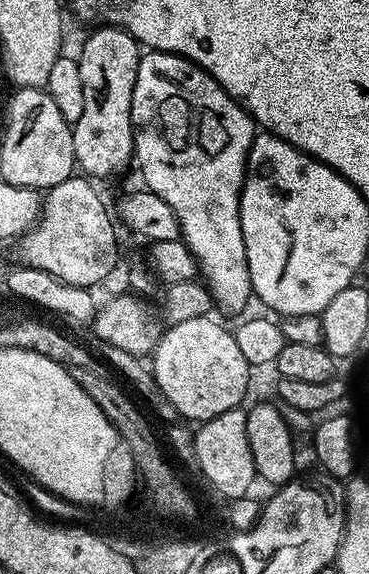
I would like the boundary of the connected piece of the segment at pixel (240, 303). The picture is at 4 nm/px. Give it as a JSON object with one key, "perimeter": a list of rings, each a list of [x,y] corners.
{"perimeter":[[[144,50],[139,57],[137,65],[137,81],[133,85],[133,105],[131,106],[131,124],[135,134],[135,158],[134,162],[139,163],[139,171],[143,174],[142,186],[146,190],[157,193],[169,209],[173,209],[173,217],[177,217],[179,233],[183,244],[191,251],[191,256],[195,258],[195,265],[201,282],[211,294],[214,306],[220,311],[228,311],[235,315],[238,311],[243,311],[247,307],[247,302],[252,302],[253,292],[251,290],[251,278],[249,277],[249,261],[245,257],[245,237],[241,233],[241,221],[239,220],[239,198],[243,192],[243,174],[247,168],[247,154],[251,148],[252,141],[257,134],[257,124],[250,115],[247,114],[236,99],[229,97],[225,89],[214,79],[205,69],[201,69],[193,61],[189,61],[183,55],[174,55],[168,51]]]}

